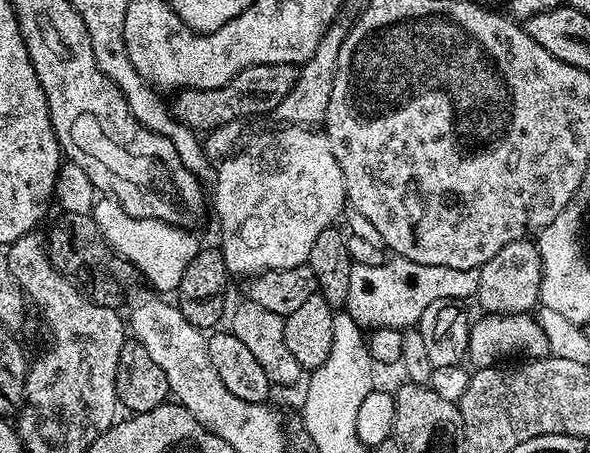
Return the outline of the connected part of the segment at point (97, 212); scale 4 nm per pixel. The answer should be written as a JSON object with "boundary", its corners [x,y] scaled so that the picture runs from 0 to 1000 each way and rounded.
{"boundary":[[[180,430],[163,442],[153,475],[190,552],[203,570],[208,565],[225,592],[236,594],[237,607],[256,625],[254,636],[276,651],[283,651],[288,638],[290,645],[302,640],[314,589],[320,589],[341,547],[341,534],[315,503],[263,483],[232,483]]]}

